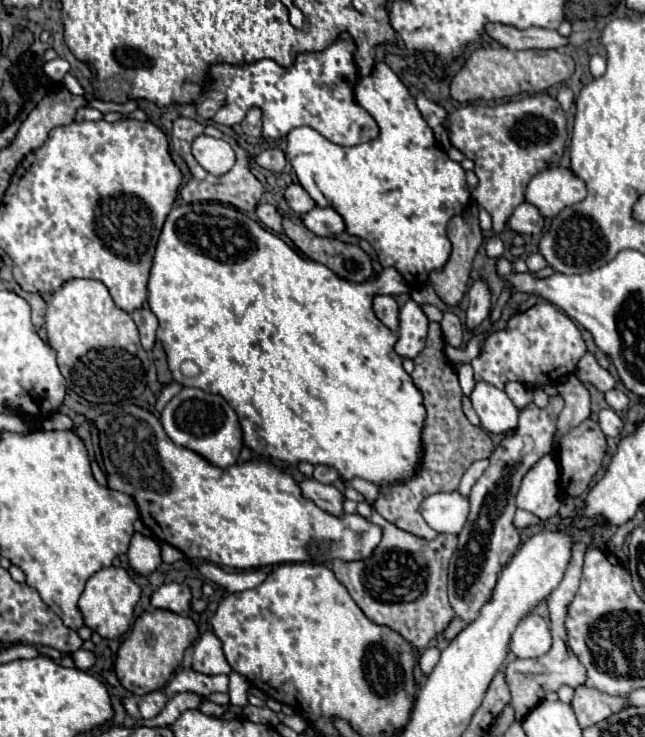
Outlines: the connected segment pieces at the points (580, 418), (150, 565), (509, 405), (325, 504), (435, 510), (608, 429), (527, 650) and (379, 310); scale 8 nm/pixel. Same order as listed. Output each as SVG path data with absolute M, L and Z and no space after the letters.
M575 373L565 377L561 383L557 383L555 389L559 391L559 395L565 401L565 407L557 421L557 437L555 437L555 445L557 445L561 435L565 435L569 429L577 427L579 423L583 423L589 417L591 401L589 401L587 387L577 379Z
M139 533L133 535L129 551L127 551L127 559L129 565L133 567L133 571L141 577L153 573L157 569L157 565L161 563L161 553L159 553L159 543L151 537L143 537Z
M479 381L475 383L469 399L483 429L491 433L509 433L517 427L519 411L505 391L493 387L491 383Z
M305 479L299 483L299 487L301 487L301 493L307 499L311 499L317 507L321 507L333 515L343 513L343 495L333 485L323 485L313 479Z
M457 491L435 493L421 503L419 511L427 525L437 533L459 533L469 515L469 501Z
M603 409L599 413L599 425L607 437L617 437L623 429L623 421L619 419L619 415L613 409Z
M527 615L517 625L515 633L511 635L509 649L517 657L541 657L551 647L551 633L549 625L539 615Z
M375 295L373 297L373 311L377 319L389 327L393 333L397 333L399 327L399 305L391 295Z

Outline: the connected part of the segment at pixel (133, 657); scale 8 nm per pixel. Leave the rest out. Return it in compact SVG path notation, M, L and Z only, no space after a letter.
M165 609L145 611L141 617L137 617L129 637L121 643L117 651L117 661L115 661L117 679L133 695L147 695L151 691L163 689L165 683L175 673L175 669L181 665L183 651L197 637L199 637L199 631L191 617L177 615Z

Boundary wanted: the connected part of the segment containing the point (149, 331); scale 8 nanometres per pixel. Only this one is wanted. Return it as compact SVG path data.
M135 309L131 313L137 329L139 329L139 335L141 335L141 345L145 351L153 349L153 343L155 343L155 331L157 331L157 317L149 311L149 309Z

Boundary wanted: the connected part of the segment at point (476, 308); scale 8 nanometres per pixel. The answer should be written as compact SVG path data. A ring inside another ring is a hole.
M485 281L473 283L473 287L467 293L467 331L473 333L487 317L489 317L489 307L491 307L491 295L489 287Z

